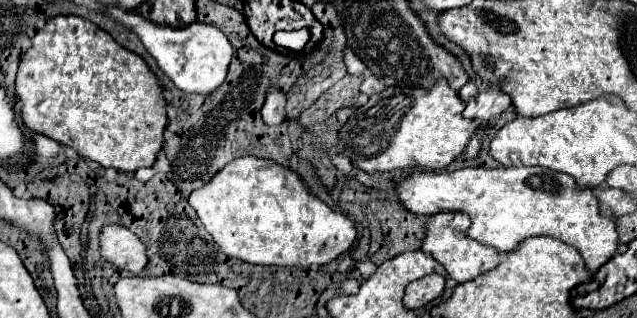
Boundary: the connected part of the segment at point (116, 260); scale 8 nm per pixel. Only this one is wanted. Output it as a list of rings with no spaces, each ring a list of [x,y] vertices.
[[[105,225],[99,239],[101,255],[105,261],[117,265],[119,269],[131,271],[133,275],[139,275],[143,271],[143,265],[147,263],[145,245],[127,227]]]

